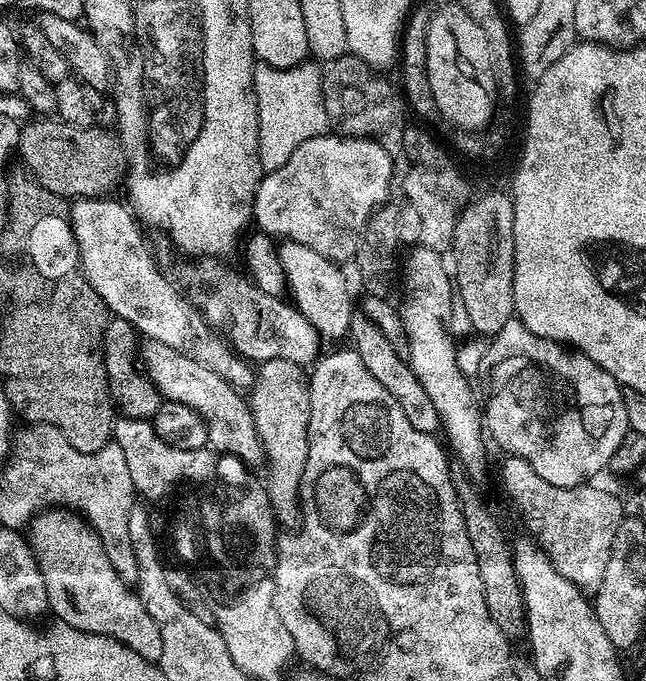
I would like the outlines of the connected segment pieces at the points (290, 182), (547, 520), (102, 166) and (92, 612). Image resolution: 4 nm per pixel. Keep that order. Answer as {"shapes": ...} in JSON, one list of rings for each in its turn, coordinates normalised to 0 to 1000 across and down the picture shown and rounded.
{"shapes":[[[[503,197],[480,203],[449,226],[443,244],[430,244],[430,250],[404,257],[396,289],[390,292],[395,333],[402,333],[398,336],[416,349],[454,352],[467,361],[480,361],[480,367],[508,382],[543,383],[557,360],[557,347],[568,336],[570,322],[602,292],[607,241],[610,231],[585,207],[568,206],[563,200]]],[[[782,668],[779,674],[774,702],[811,761],[816,786],[836,800],[851,825],[858,825],[870,849],[882,849],[906,872],[921,872],[926,860],[932,860],[932,849],[938,849],[938,825],[944,825],[950,784],[957,784],[957,772],[969,758],[958,731],[935,717],[921,717],[916,708],[887,717],[851,714],[814,673]]],[[[50,173],[33,186],[31,201],[25,210],[25,223],[36,245],[60,275],[71,282],[82,282],[90,291],[122,291],[127,294],[153,294],[175,286],[180,275],[190,272],[198,250],[198,233],[192,231],[192,216],[178,192],[144,185],[128,188],[102,182],[91,173]]],[[[91,743],[60,752],[48,767],[43,787],[57,828],[63,834],[71,855],[71,872],[76,875],[74,891],[79,903],[91,915],[115,919],[115,925],[127,925],[139,931],[158,931],[198,947],[223,969],[246,971],[251,960],[251,930],[245,927],[245,913],[226,902],[226,890],[220,890],[215,874],[192,856],[176,837],[158,796],[146,777],[136,771],[116,750],[101,749]]]]}

